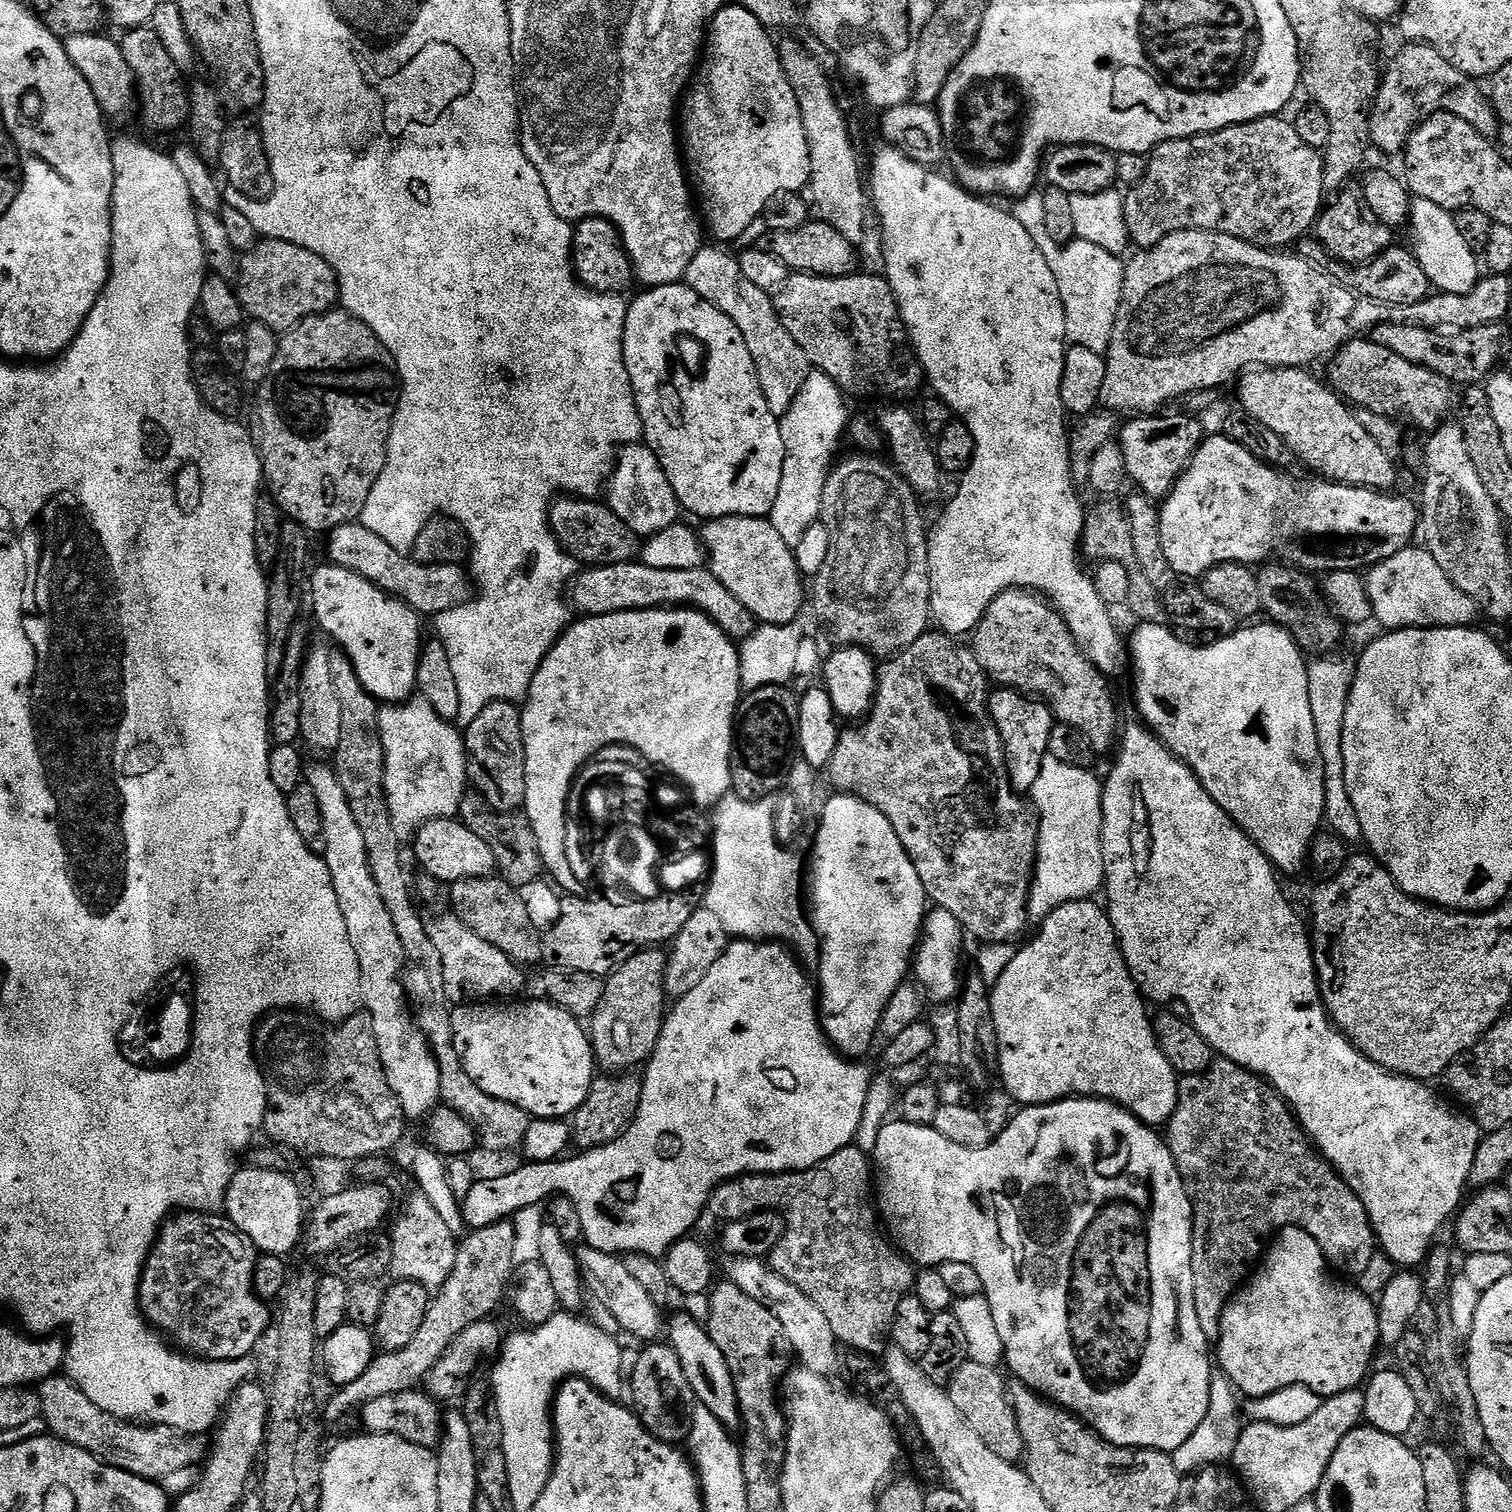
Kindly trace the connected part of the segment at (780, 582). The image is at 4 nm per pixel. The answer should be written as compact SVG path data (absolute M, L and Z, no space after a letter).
M724 516L720 520L709 520L699 529L698 535L704 545L707 567L750 610L760 624L794 624L797 623L796 615L806 600L806 584L800 577L800 568L796 565L796 556L793 545L782 542L778 530L774 530L771 519L758 516Z

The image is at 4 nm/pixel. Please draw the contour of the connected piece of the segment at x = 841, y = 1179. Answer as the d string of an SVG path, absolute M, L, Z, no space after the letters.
M849 1146L840 1148L838 1154L825 1156L821 1164L805 1167L798 1172L789 1172L779 1179L772 1174L737 1175L712 1189L711 1199L724 1200L725 1210L732 1212L728 1214L755 1214L775 1208L786 1214L784 1237L770 1254L770 1266L782 1278L798 1286L798 1290L802 1290L802 1294L806 1294L806 1298L810 1298L810 1302L814 1302L814 1306L818 1306L818 1310L826 1314L830 1330L834 1330L837 1341L845 1349L848 1347L856 1352L880 1354L885 1351L886 1337L896 1322L898 1306L913 1291L914 1268L893 1247L889 1237L876 1229L878 1212L874 1207L873 1192L874 1168L870 1163L869 1153Z

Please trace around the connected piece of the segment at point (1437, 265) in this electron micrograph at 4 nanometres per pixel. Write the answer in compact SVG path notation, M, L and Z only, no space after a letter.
M1414 198L1409 207L1408 226L1414 234L1412 251L1422 270L1426 272L1429 283L1440 292L1459 296L1470 294L1470 290L1474 290L1474 286L1482 279L1482 264L1477 253L1472 252L1462 239L1455 215L1444 207L1436 206L1434 202Z

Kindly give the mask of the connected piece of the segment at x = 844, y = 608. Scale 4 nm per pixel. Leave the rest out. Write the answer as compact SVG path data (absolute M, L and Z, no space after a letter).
M856 454L849 460L841 459L828 474L828 481L822 494L822 510L820 511L820 520L824 524L824 532L828 535L828 549L824 552L824 561L820 564L820 573L816 576L816 585L811 585L810 596L816 599L816 608L824 615L827 627L830 629L835 643L840 646L851 646L853 648L862 648L873 657L892 658L897 654L907 650L918 638L922 638L925 632L930 628L930 617L932 616L932 607L930 606L930 566L928 565L928 533L929 529L924 528L924 516L920 513L918 497L896 471L891 463L883 464L880 460L871 460L871 455Z

